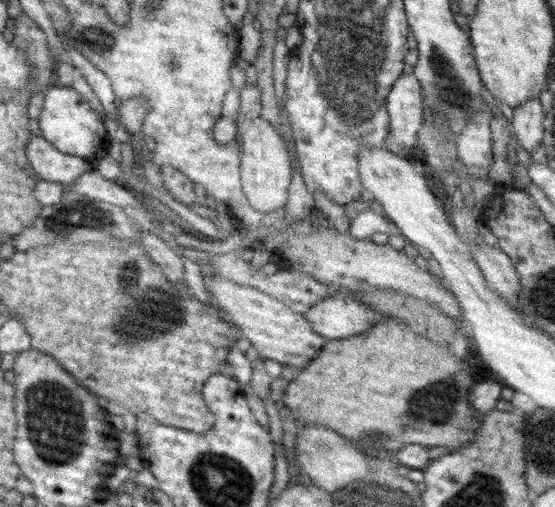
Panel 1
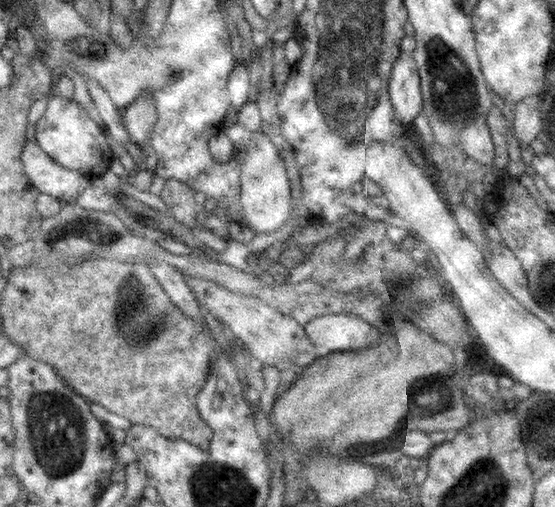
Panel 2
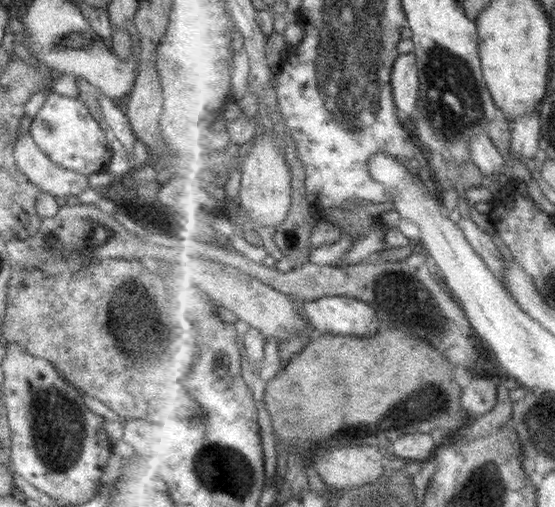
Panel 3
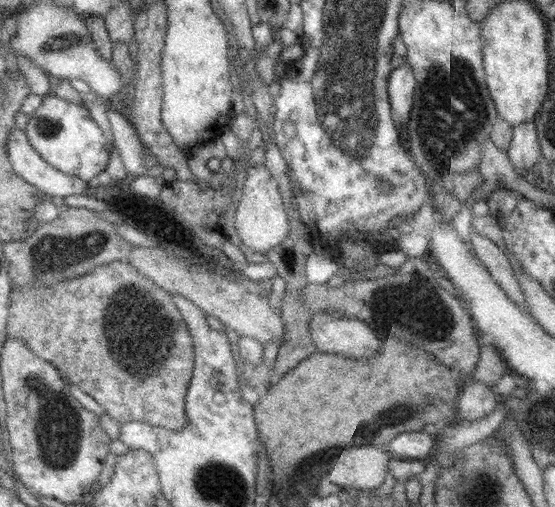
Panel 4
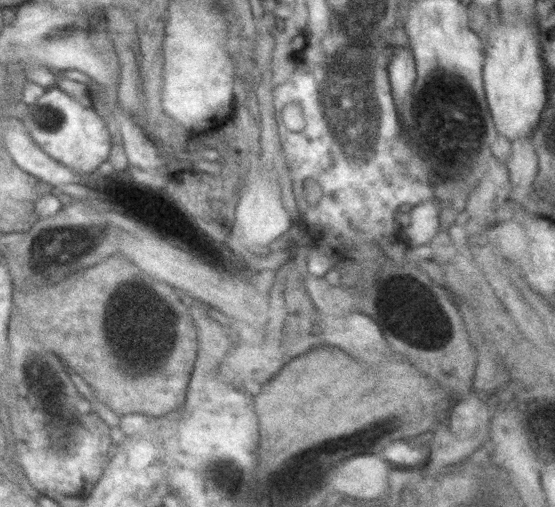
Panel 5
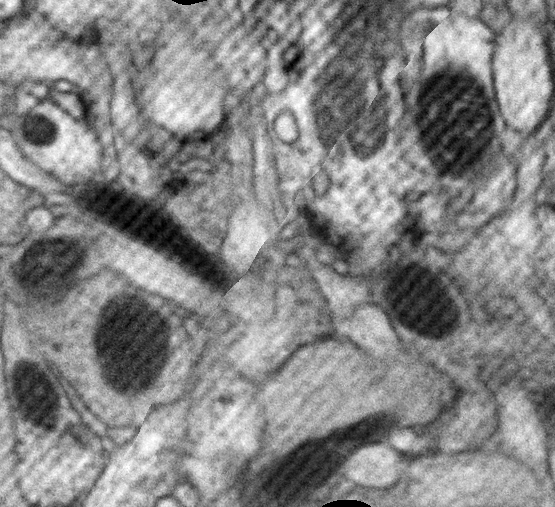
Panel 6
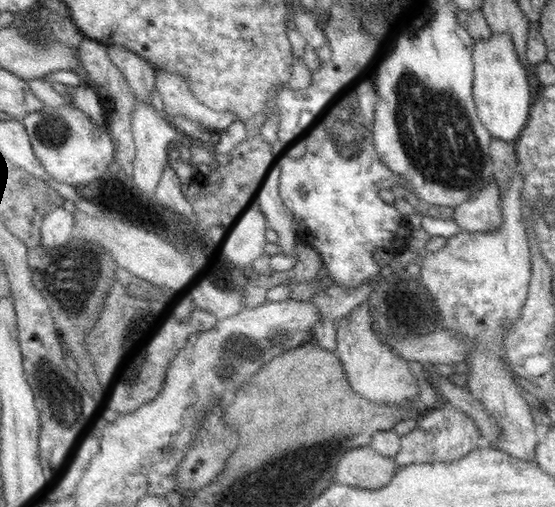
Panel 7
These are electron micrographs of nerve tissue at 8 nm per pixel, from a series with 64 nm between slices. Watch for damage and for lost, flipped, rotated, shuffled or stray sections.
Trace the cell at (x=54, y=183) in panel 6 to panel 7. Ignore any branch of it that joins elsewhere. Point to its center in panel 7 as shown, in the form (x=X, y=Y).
(x=11, y=140)

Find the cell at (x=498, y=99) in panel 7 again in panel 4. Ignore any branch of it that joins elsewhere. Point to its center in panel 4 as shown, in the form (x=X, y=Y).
(x=514, y=40)

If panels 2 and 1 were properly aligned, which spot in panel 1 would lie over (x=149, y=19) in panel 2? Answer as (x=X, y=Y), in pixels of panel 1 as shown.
(x=149, y=8)

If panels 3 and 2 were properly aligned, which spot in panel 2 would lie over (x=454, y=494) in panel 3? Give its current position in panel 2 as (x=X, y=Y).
(x=453, y=491)

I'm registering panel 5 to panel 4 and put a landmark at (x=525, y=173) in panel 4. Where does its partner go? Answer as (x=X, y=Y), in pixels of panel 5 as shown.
(x=523, y=182)

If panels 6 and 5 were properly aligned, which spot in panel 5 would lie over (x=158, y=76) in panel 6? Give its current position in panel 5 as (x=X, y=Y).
(x=166, y=65)

